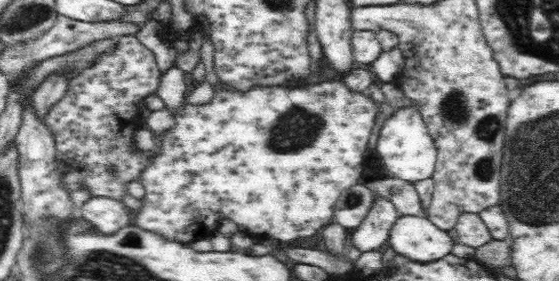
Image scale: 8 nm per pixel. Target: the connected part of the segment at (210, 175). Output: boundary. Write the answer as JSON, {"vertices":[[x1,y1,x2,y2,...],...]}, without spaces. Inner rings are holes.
{"vertices":[[339,79,331,82,320,82,316,85,254,85,248,91,240,91,227,87,227,89,214,90,214,97,206,105,191,105,184,103,178,110,172,112,172,126,162,135,160,139,160,153,148,158,146,167,140,171,138,177,144,195,140,197,140,211,131,211,131,225,152,233,162,235,164,239,172,239,178,243,190,243,196,239,208,239,214,235,216,227,220,225,220,219,230,219,236,225,244,227,244,233,252,235,264,235,262,241,268,239,278,239,278,241,294,241,300,237,310,237,333,221,334,207,342,191,359,183,365,172,364,159,369,143,375,118,380,111,380,103,375,102,366,93,350,92,348,86,342,84]]}

